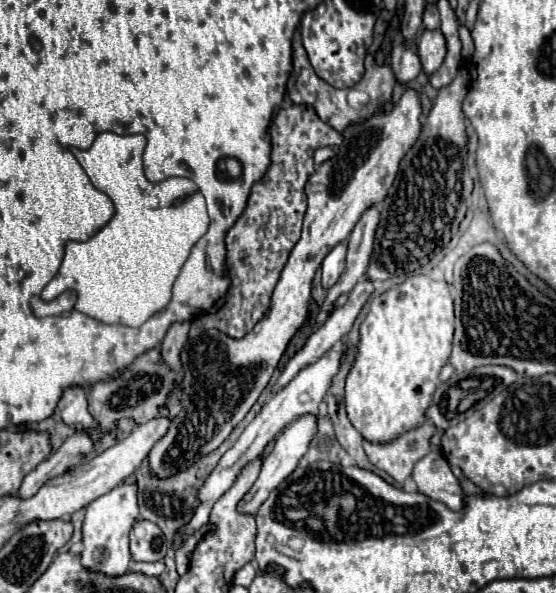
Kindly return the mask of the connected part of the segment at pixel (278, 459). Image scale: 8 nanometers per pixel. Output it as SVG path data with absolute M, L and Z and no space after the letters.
M307 413L307 415L299 417L297 421L293 421L291 425L287 425L287 427L277 435L275 445L273 445L273 451L271 451L269 457L263 461L263 469L261 469L259 479L255 481L255 485L249 489L249 493L247 493L247 495L241 499L241 503L239 503L239 511L241 511L241 513L255 513L255 511L259 509L259 505L269 497L271 489L277 489L277 487L295 471L299 459L307 453L307 449L309 449L313 437L315 437L315 433L317 433L317 419L319 419L317 415Z

